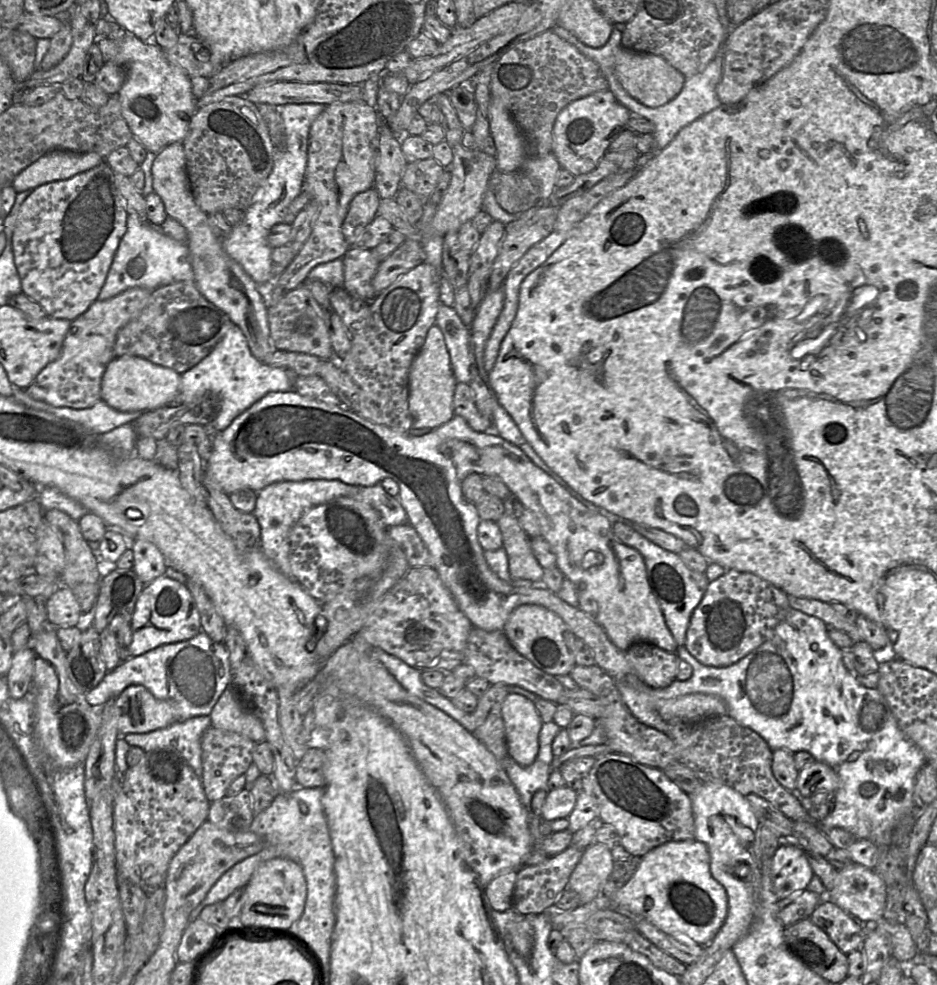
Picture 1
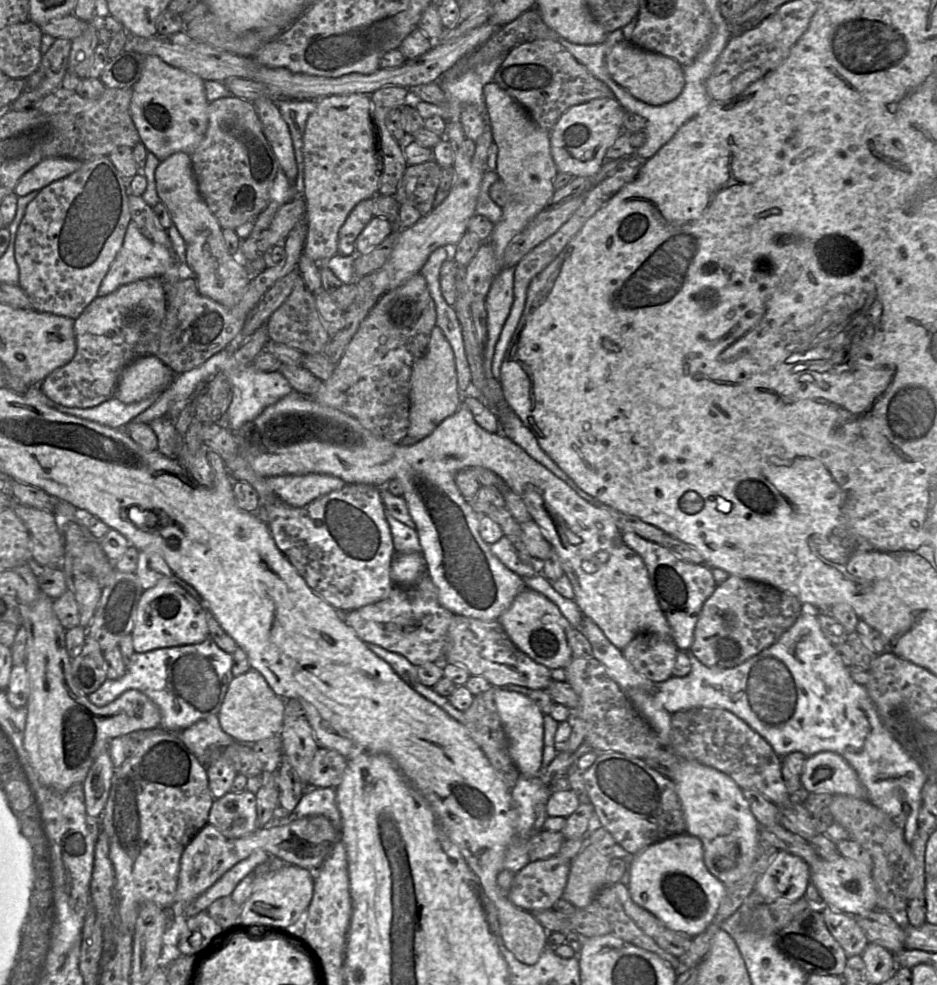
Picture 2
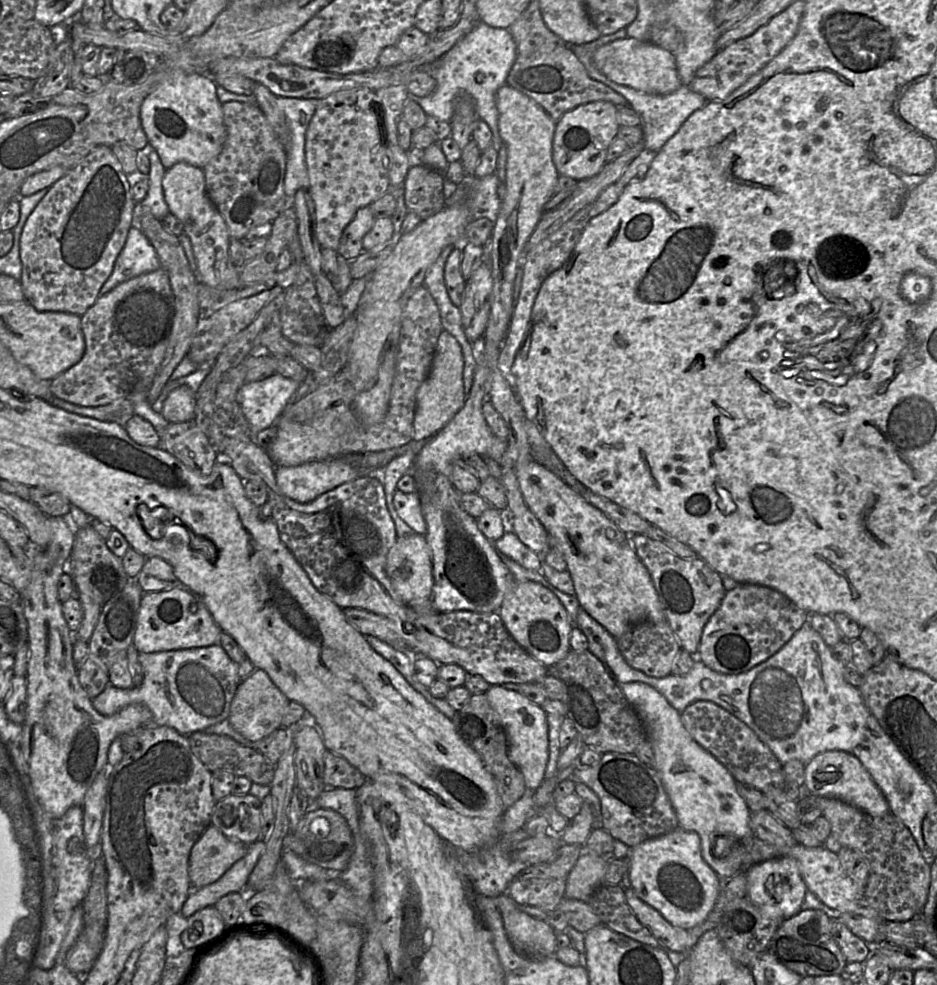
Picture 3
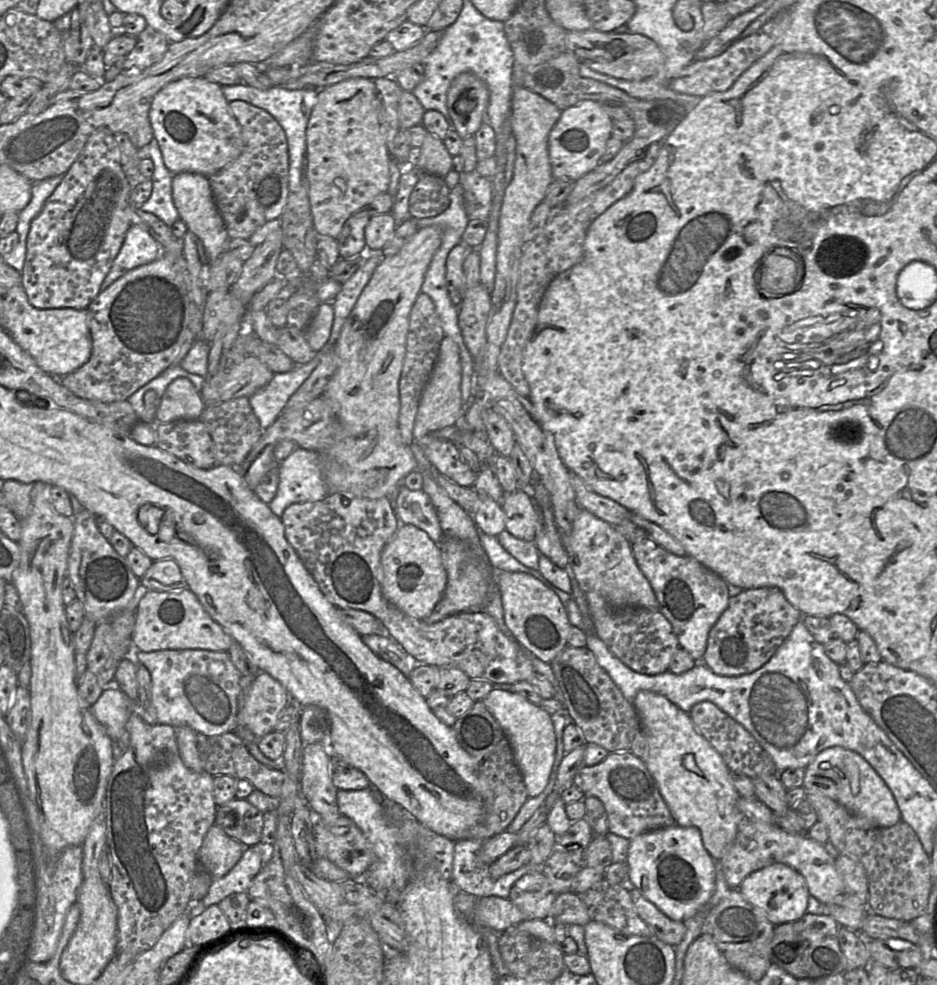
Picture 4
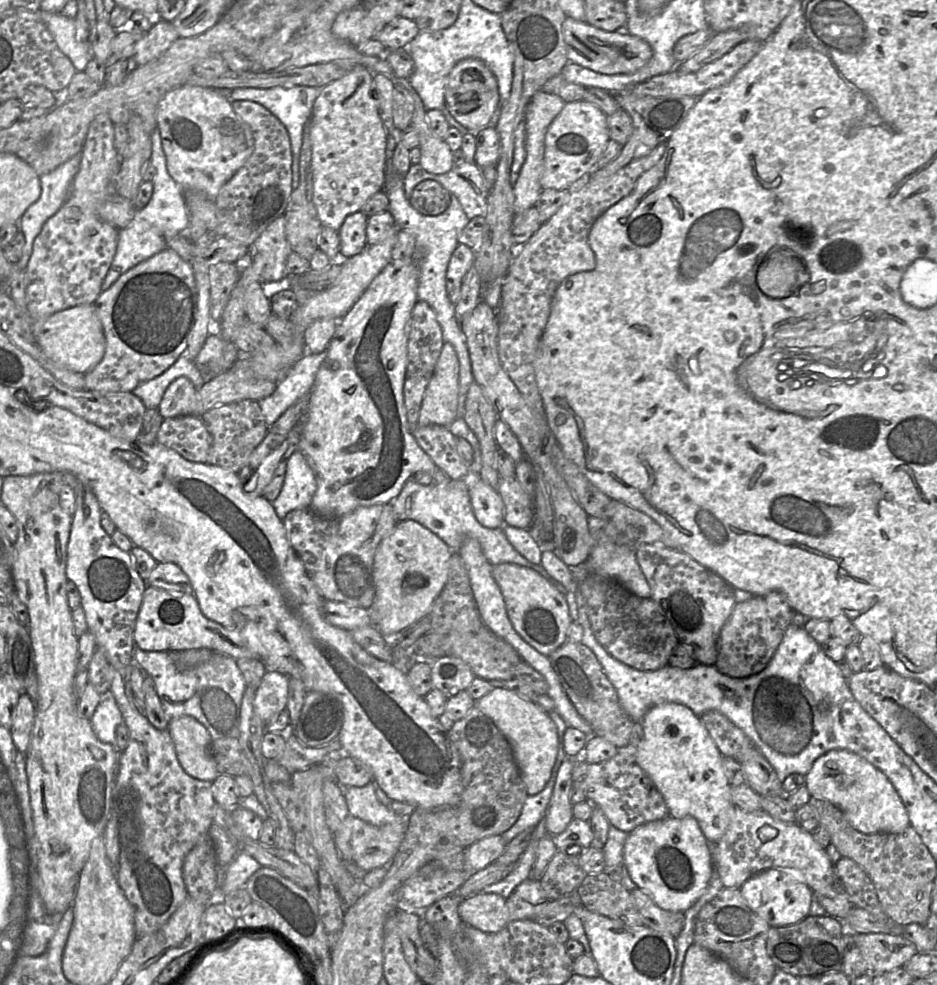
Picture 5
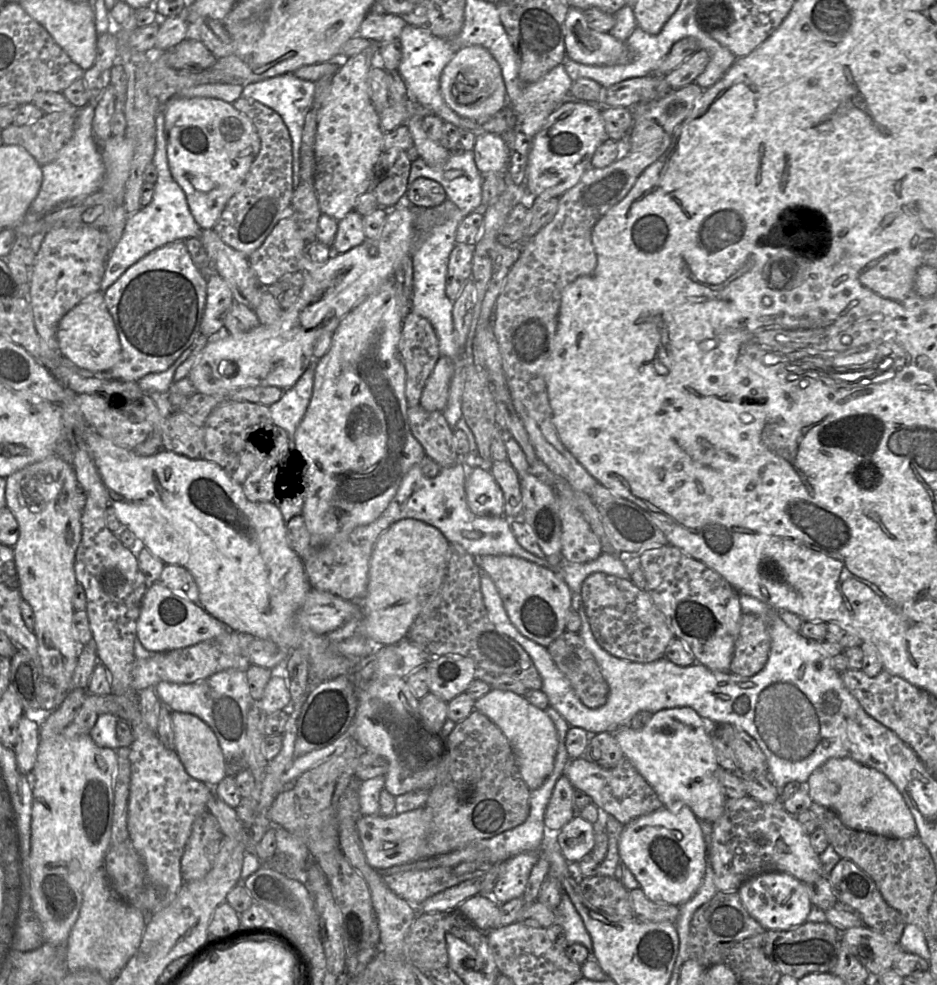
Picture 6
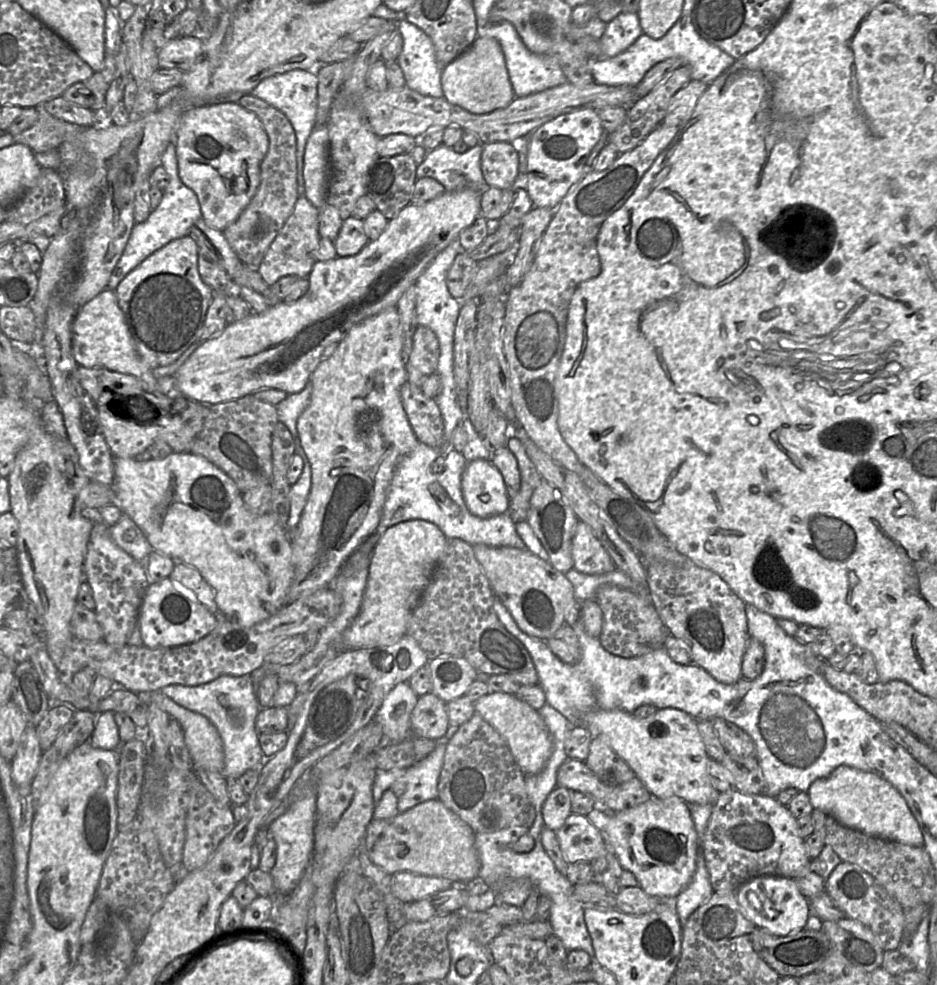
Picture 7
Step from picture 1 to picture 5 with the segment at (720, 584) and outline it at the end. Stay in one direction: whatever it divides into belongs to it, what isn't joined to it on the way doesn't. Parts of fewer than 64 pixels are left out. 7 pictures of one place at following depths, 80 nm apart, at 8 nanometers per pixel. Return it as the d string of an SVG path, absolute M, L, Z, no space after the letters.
M778 592L753 596L737 602L721 629L717 641L717 670L733 678L746 678L761 672L769 663L784 633L792 623L794 610Z

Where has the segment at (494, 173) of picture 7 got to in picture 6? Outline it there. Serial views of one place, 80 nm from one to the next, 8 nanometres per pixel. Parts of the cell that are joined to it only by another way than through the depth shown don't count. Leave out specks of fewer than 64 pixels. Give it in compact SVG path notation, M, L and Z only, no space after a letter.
M493 133L477 135L473 152L476 166L481 174L508 171L511 150L502 136Z

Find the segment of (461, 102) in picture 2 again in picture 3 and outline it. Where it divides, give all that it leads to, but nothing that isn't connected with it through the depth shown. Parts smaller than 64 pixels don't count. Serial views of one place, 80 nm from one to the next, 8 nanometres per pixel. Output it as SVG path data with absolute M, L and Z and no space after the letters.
M480 21L471 32L458 40L430 68L430 74L436 80L435 90L425 97L412 97L427 116L439 120L451 121L457 97L470 94L475 100L476 114L491 129L492 146L500 150L503 141L499 134L499 113L496 106L496 93L506 84L507 76L517 58L516 42L509 29L491 27Z

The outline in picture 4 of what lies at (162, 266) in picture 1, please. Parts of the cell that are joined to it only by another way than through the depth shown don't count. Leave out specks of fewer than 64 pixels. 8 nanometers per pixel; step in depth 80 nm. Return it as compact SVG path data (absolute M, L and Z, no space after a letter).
M131 225L108 275L100 286L100 292L132 269L156 260L161 255L161 248L161 244L145 227Z

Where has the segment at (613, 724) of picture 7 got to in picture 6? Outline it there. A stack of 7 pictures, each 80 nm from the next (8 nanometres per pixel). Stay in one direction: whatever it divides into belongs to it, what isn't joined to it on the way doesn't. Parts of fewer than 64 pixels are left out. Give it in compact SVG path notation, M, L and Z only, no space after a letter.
M674 707L659 710L652 714L648 723L639 730L630 726L620 727L614 736L623 752L644 779L651 785L663 805L672 812L678 812L681 806L688 806L700 820L715 822L723 813L727 800L718 779L716 770L719 765L711 739L708 723L691 707Z

